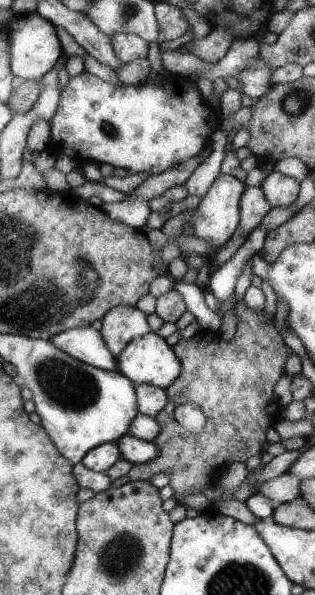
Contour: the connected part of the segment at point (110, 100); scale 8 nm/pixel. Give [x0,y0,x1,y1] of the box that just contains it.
[52,71,214,177]

